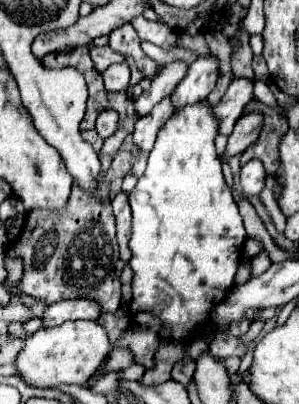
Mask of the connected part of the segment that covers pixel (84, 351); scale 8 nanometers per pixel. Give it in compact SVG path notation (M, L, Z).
M92 320L64 322L56 328L44 328L26 338L24 350L16 358L16 368L20 374L38 388L58 386L58 384L86 384L86 380L100 368L112 350L106 330Z

